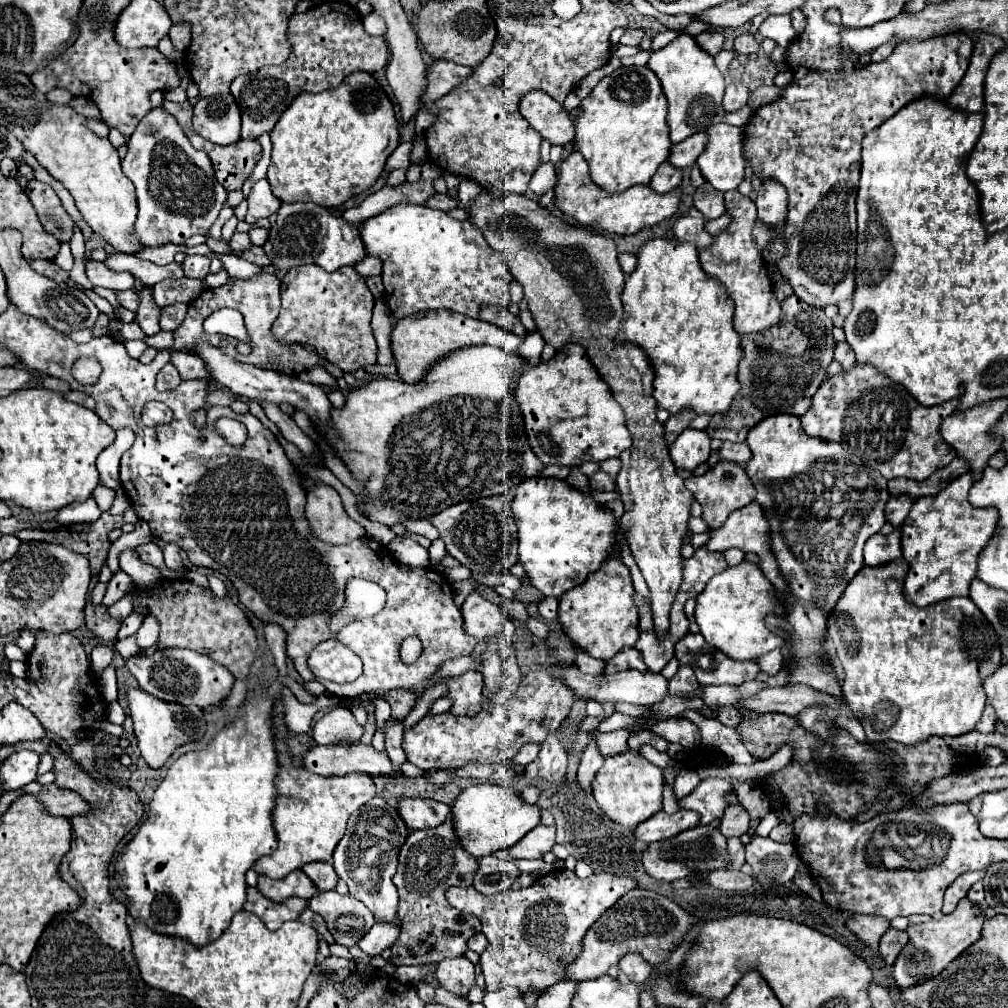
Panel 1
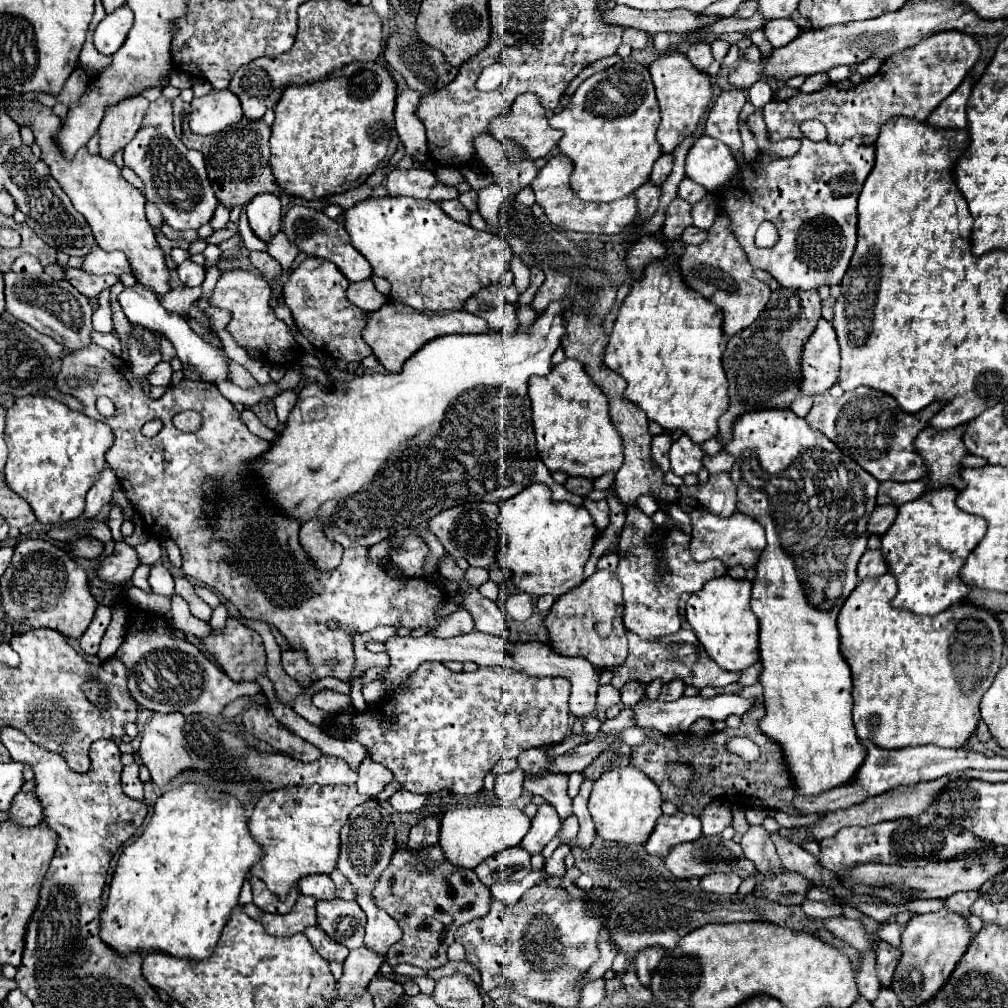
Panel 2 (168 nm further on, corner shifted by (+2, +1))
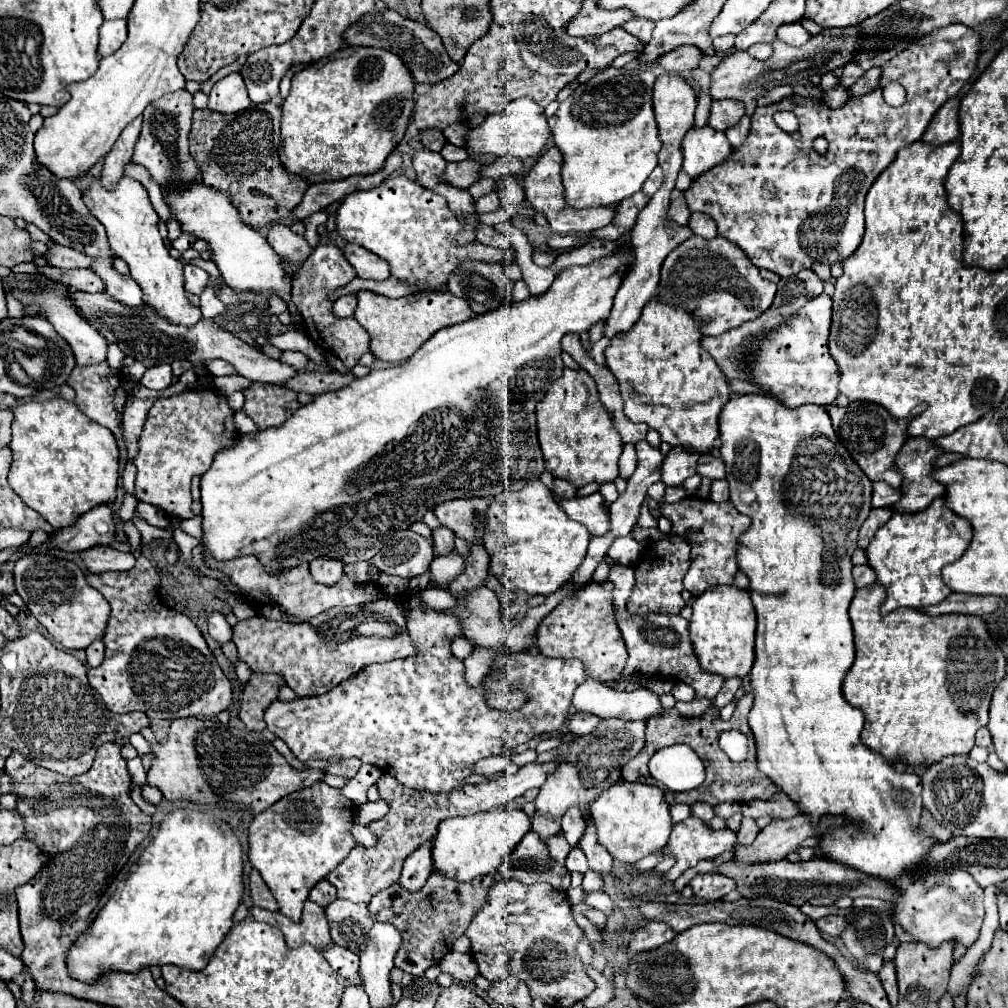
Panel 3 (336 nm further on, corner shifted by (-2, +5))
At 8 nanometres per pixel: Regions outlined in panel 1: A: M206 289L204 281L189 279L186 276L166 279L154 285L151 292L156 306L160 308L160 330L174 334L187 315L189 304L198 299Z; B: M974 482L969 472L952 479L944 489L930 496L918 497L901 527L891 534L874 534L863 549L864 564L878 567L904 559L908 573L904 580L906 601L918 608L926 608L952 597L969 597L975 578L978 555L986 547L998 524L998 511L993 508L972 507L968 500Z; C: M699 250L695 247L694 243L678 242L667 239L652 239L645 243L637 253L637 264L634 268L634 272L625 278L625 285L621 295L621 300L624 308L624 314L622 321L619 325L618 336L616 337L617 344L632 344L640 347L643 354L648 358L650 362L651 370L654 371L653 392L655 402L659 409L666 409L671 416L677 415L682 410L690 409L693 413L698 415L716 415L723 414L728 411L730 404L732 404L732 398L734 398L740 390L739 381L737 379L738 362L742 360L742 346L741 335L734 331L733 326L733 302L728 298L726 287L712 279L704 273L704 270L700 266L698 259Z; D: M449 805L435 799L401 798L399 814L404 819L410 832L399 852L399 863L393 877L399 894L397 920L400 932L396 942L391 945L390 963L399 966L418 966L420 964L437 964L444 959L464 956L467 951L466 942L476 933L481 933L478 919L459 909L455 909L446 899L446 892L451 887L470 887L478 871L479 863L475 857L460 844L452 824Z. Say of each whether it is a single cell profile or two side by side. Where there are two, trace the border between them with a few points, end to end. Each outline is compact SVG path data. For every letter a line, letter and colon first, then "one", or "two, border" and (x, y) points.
A: two, border (188, 304), (185, 302), (174, 302), (160, 308)
B: two, border (901, 527), (899, 545), (902, 557)
C: one
D: two, border (449, 818), (432, 828), (410, 831)

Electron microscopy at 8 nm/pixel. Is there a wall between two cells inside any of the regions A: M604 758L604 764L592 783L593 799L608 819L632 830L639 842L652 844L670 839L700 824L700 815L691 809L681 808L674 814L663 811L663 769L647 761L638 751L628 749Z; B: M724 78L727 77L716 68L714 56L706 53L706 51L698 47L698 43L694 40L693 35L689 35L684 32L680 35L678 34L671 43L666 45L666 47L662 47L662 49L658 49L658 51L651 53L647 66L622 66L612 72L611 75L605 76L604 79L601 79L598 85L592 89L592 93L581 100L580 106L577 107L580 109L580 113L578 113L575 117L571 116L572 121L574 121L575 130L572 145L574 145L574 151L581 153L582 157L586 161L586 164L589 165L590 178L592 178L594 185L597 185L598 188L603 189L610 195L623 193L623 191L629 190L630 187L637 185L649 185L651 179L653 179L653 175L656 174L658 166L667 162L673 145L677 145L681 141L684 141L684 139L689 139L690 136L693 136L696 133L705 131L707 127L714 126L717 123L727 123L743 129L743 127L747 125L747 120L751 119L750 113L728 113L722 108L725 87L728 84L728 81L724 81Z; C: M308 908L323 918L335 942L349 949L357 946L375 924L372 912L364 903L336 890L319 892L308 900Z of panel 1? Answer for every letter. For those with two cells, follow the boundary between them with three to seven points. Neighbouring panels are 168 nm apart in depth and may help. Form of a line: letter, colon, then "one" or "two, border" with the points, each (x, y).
A: two, border (662, 810), (660, 809), (655, 812), (632, 830)
B: two, border (646, 66), (657, 78), (662, 94), (665, 97), (668, 138), (673, 144)
C: one

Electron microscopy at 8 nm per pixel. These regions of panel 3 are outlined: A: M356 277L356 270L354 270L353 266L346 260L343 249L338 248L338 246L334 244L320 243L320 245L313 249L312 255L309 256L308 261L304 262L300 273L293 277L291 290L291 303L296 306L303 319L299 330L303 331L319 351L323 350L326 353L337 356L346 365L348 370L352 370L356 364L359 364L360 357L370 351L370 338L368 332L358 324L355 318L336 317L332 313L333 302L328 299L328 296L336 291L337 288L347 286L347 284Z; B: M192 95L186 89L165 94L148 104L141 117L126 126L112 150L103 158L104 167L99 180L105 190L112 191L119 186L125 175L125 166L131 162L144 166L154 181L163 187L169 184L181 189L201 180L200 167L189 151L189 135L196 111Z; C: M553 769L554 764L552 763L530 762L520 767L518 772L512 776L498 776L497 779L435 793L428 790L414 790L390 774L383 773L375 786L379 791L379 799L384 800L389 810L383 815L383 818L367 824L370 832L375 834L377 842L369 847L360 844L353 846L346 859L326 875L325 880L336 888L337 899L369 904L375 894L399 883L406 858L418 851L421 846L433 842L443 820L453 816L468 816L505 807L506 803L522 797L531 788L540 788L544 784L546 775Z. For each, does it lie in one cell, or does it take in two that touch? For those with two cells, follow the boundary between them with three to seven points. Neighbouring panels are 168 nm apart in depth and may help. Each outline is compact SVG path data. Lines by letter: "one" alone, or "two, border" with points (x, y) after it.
A: one
B: two, border (142, 117), (140, 131), (131, 156), (132, 161)
C: one

